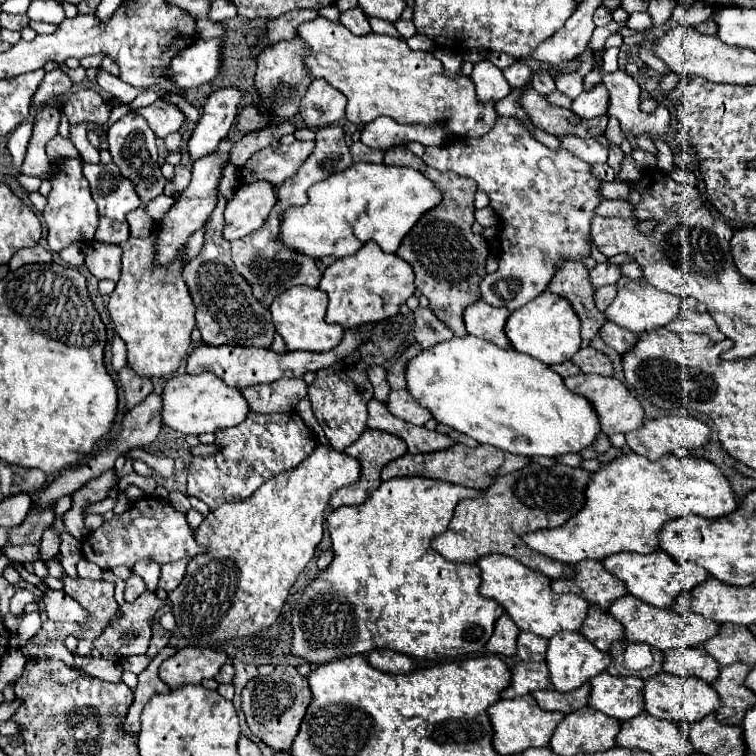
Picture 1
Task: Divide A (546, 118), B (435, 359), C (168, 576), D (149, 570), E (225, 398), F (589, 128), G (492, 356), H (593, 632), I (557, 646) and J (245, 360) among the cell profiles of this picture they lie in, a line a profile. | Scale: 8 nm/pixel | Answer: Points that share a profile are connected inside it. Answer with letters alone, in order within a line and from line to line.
A F
B G
C
D
E
H
I
J

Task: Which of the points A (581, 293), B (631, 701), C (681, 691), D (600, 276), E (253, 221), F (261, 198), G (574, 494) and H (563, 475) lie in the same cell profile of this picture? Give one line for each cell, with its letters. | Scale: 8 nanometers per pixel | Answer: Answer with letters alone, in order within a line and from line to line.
A
B
C
D
E F
G H

